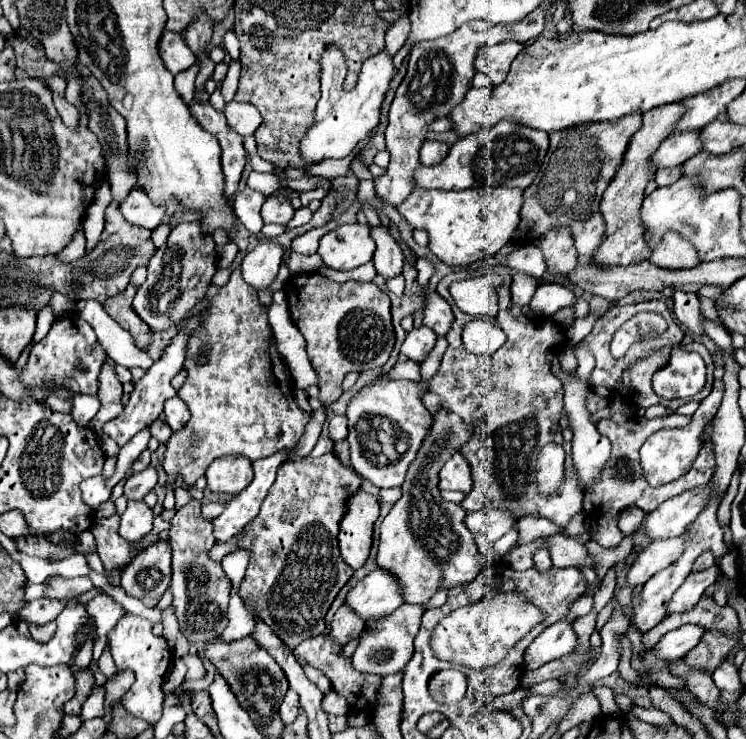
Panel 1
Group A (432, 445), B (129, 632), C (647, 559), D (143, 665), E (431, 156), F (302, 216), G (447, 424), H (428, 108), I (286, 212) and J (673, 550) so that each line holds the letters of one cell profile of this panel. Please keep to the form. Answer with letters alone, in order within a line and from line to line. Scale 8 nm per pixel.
A G
B D
C J
E
F
H
I

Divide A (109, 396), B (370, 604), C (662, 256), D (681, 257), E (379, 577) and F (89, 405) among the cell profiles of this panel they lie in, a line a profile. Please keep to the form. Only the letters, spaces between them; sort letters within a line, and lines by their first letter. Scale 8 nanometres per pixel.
A
B E
C D
F

